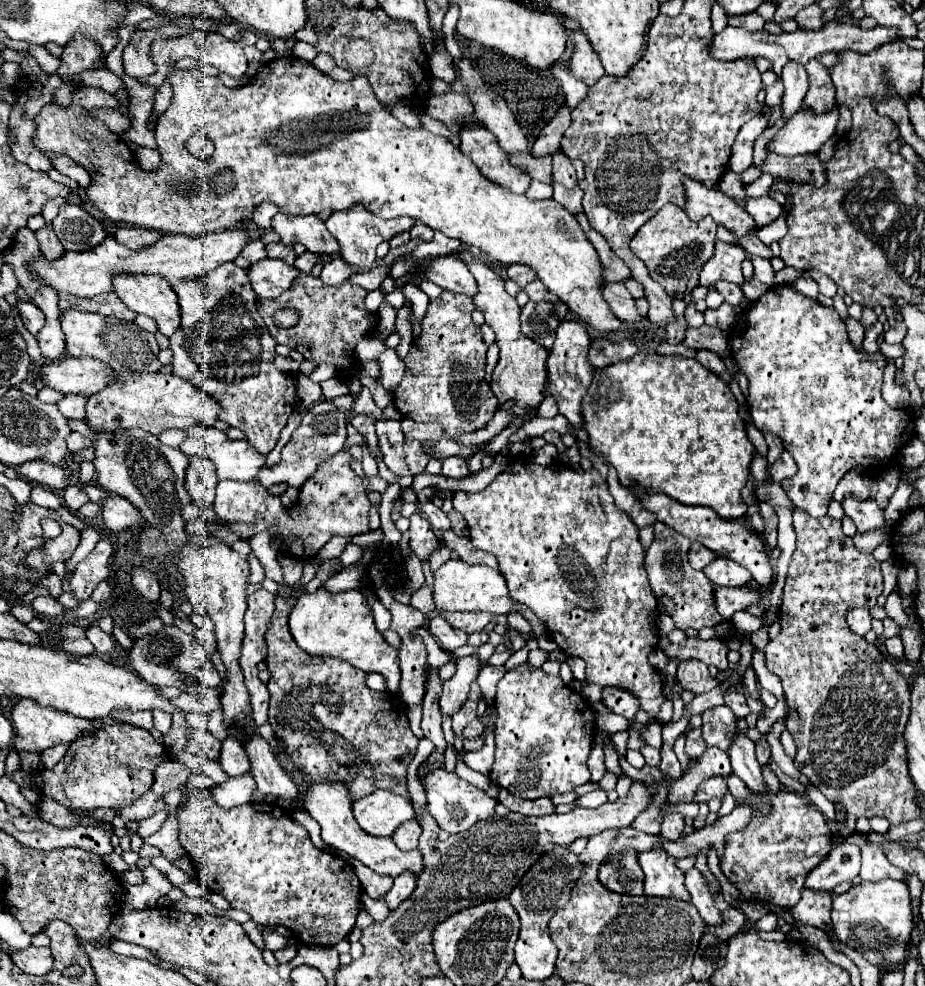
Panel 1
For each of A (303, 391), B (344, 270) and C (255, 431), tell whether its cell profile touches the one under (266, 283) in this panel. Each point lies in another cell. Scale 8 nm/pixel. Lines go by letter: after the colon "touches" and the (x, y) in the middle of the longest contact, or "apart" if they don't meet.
A: apart
B: apart
C: touches (251, 285)

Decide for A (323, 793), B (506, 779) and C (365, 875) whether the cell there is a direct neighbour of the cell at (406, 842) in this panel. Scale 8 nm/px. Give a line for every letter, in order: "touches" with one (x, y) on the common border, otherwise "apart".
A: touches (401, 848)
B: apart
C: apart

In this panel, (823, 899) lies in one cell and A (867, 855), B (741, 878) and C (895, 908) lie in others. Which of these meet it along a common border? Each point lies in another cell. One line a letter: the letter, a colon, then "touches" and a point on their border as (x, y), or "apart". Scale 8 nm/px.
A: apart
B: touches (798, 900)
C: touches (830, 910)

